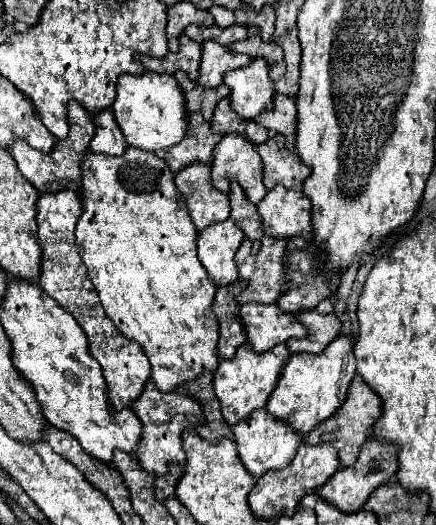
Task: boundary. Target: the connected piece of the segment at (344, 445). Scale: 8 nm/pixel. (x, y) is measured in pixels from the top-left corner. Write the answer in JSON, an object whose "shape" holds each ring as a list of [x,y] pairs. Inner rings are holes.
{"shape":[[[356,374],[352,384],[350,384],[350,388],[348,388],[348,396],[346,396],[344,404],[340,406],[340,410],[336,410],[326,422],[320,422],[318,426],[314,426],[314,430],[310,430],[310,434],[302,436],[302,444],[310,444],[310,446],[318,446],[318,444],[324,444],[324,442],[332,444],[338,450],[340,468],[348,468],[348,466],[352,466],[356,462],[358,448],[366,440],[372,424],[380,418],[380,414],[382,414],[380,398]]]}

